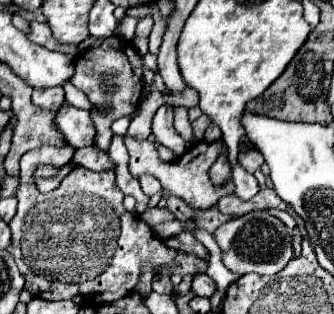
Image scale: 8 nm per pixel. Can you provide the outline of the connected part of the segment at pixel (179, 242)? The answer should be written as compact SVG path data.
M183 231L183 233L179 233L179 235L171 237L171 239L165 239L163 243L169 245L169 247L173 247L173 249L183 249L187 253L195 253L199 259L209 261L209 251L191 233L187 233L187 231Z

